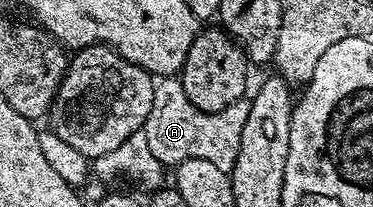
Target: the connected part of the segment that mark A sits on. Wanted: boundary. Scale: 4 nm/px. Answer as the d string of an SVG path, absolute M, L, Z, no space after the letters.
M159 77L154 83L152 112L148 116L144 127L148 146L151 148L153 155L156 156L156 160L166 168L177 167L178 163L183 162L185 158L199 158L200 160L208 160L210 163L216 164L216 168L221 170L233 171L236 164L236 156L240 152L240 132L244 132L244 123L248 121L249 111L250 104L246 100L233 102L228 104L228 108L224 108L220 112L212 112L211 114L198 110L192 104L192 100L188 100L182 83L177 77Z

